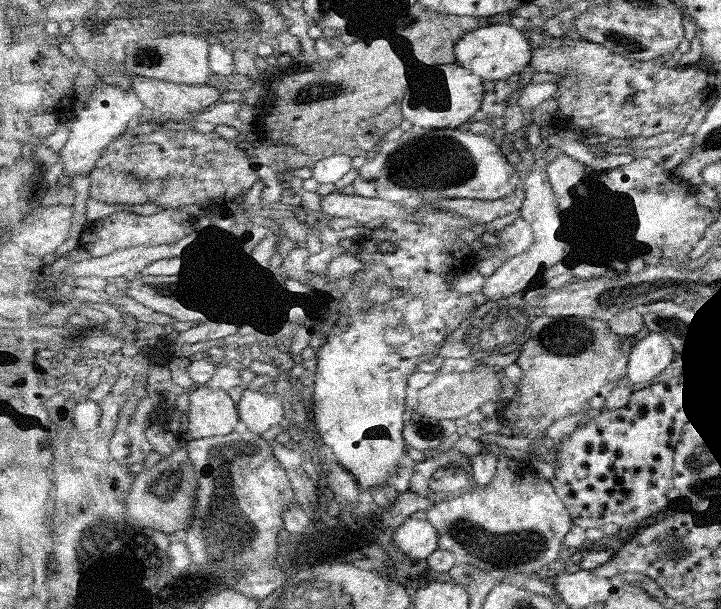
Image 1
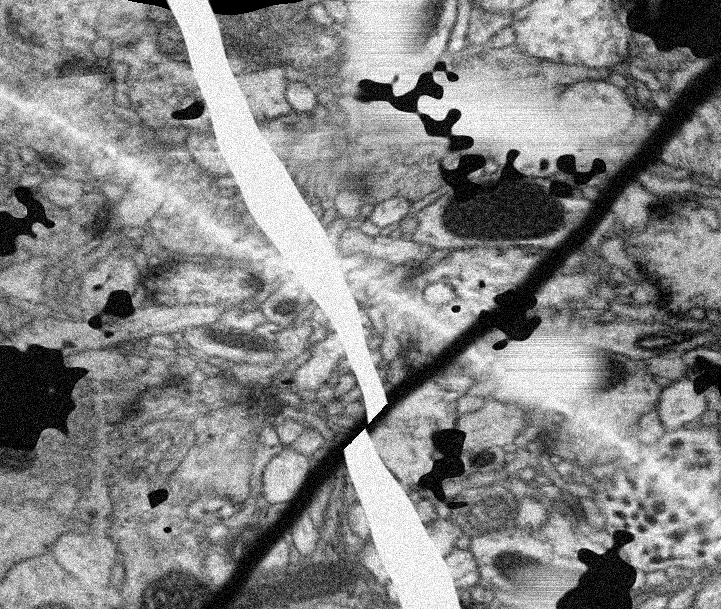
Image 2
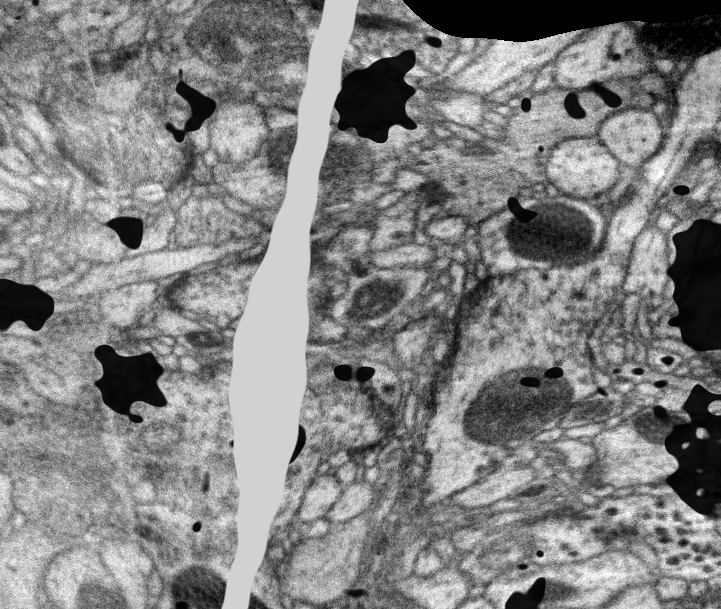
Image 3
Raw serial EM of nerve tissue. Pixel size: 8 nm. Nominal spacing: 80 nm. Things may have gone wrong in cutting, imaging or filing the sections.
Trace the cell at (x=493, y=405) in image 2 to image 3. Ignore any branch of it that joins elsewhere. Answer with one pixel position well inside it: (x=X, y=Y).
(x=499, y=485)

